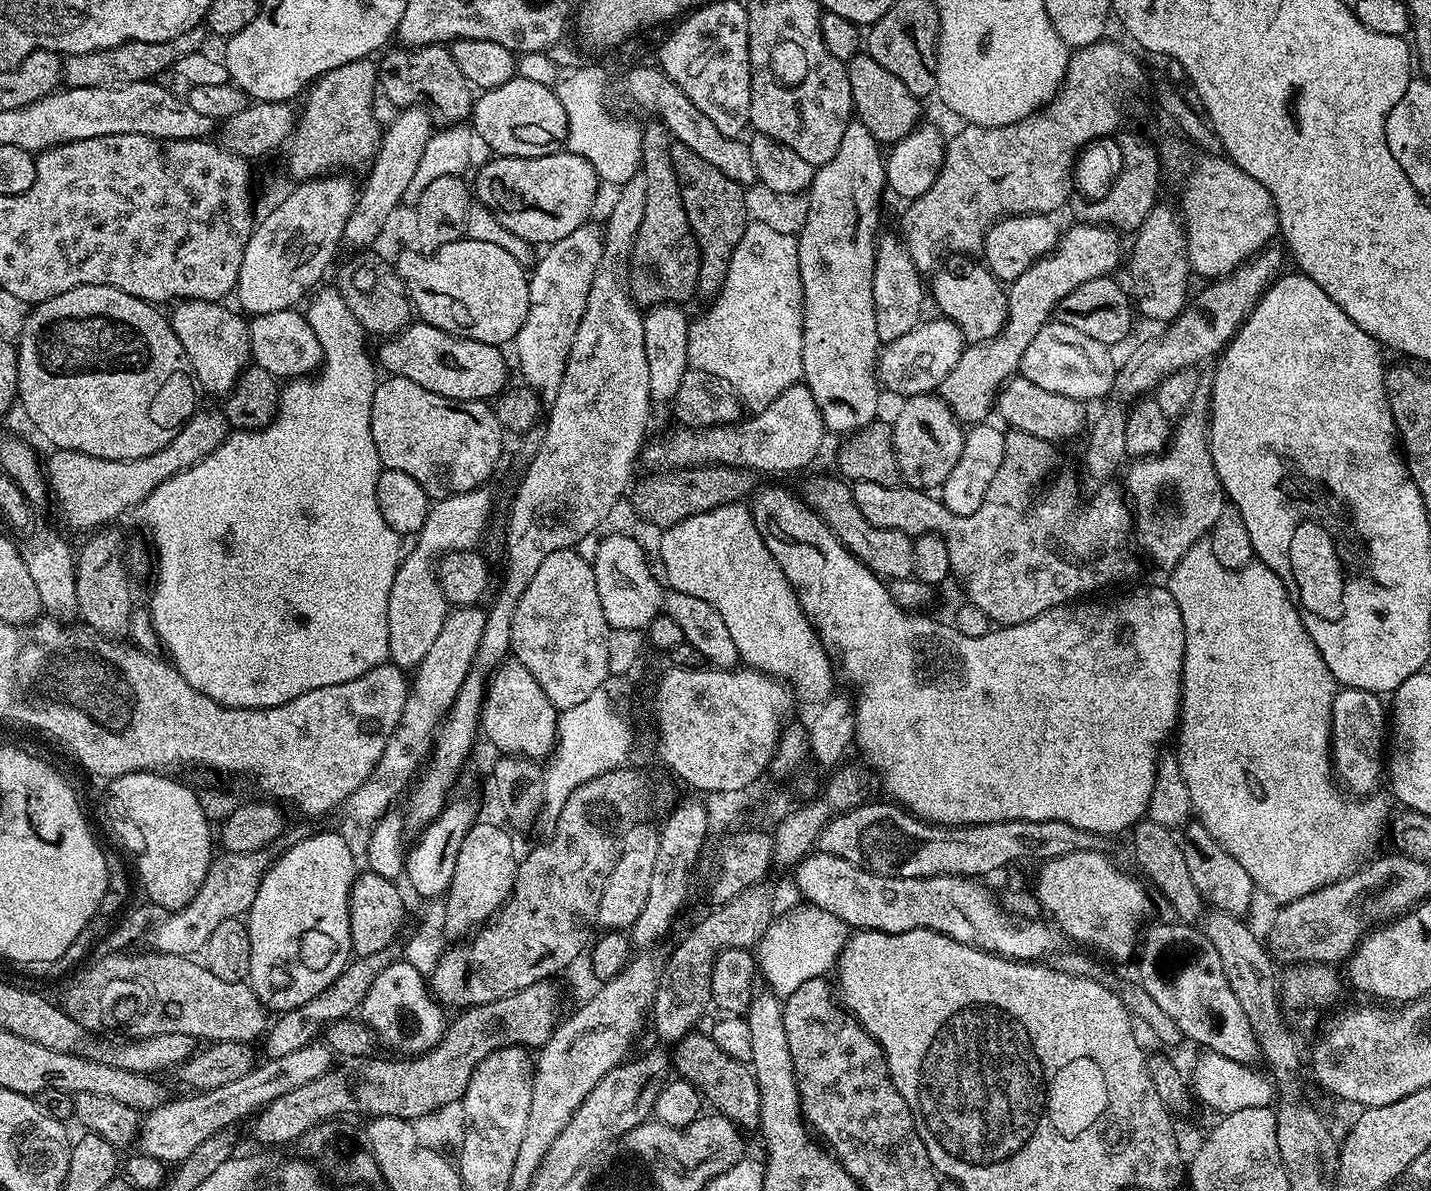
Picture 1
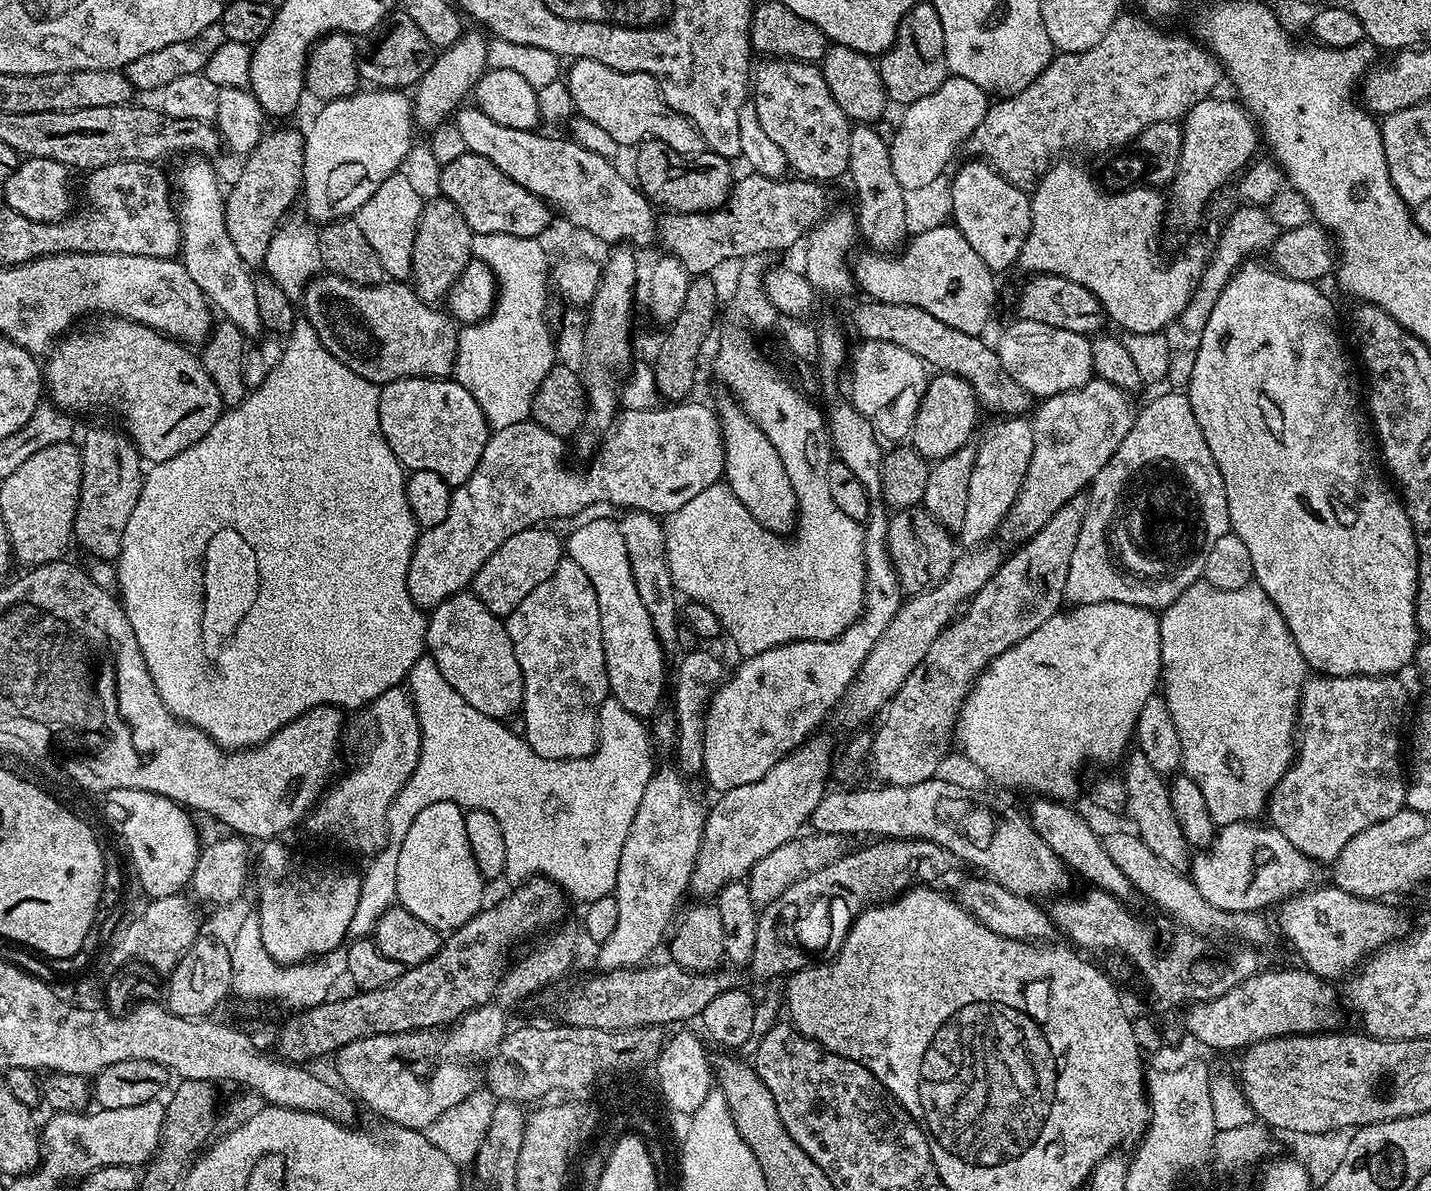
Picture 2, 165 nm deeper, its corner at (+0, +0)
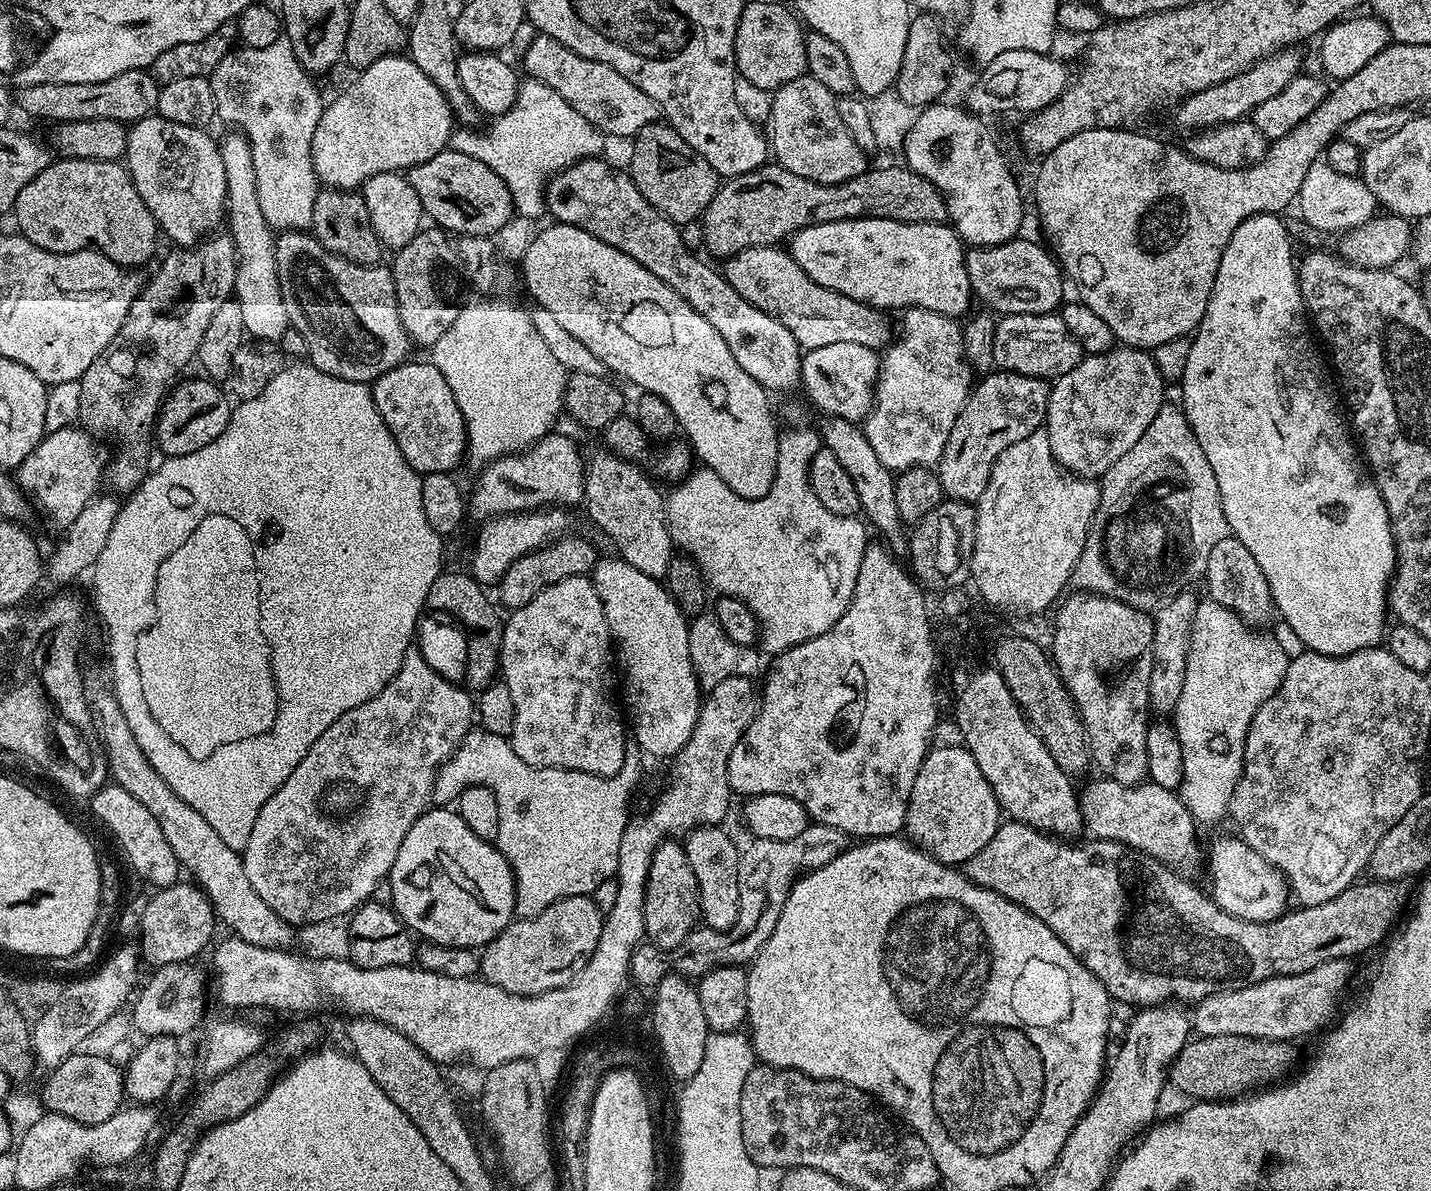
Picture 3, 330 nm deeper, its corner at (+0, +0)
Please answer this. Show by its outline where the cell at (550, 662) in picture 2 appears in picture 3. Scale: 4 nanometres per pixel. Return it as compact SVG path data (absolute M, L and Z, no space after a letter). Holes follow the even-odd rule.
M588 576L562 578L558 582L543 588L533 600L526 602L526 606L515 609L509 616L512 617L509 620L507 617L503 621L500 634L500 667L498 672L502 677L502 682L509 688L510 695L514 700L514 724L510 735L514 754L518 754L518 758L522 758L522 762L526 762L535 768L564 768L567 772L585 772L595 776L612 776L614 773L619 772L624 764L624 753L626 751L626 745L624 745L626 724L622 719L621 709L618 707L617 689L616 692L612 689L612 672L614 676L612 635L608 633L606 614L602 610L602 602L598 598L596 588L591 579Z

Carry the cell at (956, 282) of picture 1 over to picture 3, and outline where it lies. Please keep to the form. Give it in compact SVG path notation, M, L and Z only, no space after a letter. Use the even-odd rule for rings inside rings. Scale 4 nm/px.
M886 218L826 222L798 230L790 238L791 244L791 256L814 282L818 282L818 286L846 294L846 298L854 298L871 308L925 308L943 316L964 318L969 315L968 307L974 304L970 274L966 274L964 261L966 245L955 228L948 224L907 224Z

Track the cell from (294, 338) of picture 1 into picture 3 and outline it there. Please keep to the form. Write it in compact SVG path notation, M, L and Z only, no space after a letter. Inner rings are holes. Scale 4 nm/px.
M155 114L145 116L143 119L135 121L129 129L124 164L132 179L132 184L135 186L135 189L138 190L139 197L142 198L143 204L147 206L147 209L150 210L153 218L155 218L156 225L161 230L161 233L163 235L165 233L172 240L171 243L174 243L179 247L193 247L200 242L201 238L211 235L217 229L215 227L219 223L223 223L226 214L226 170L223 169L219 143L215 139L212 140L206 133L207 131L204 128L182 126L181 123L170 122Z

